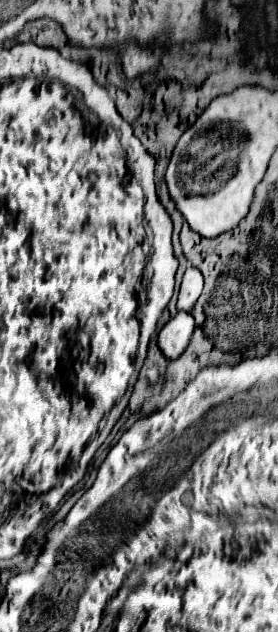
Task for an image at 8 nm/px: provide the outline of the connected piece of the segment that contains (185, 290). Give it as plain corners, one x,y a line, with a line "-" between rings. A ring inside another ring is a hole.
188,267
182,277
182,285
180,285
180,293
178,293
178,309
180,311
190,311
194,307
196,299
202,293
202,285
204,285
204,277
202,277
200,269

